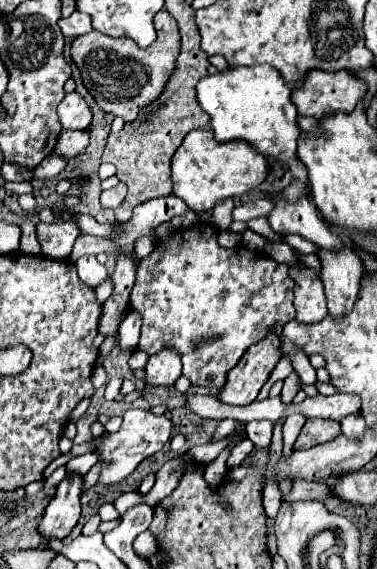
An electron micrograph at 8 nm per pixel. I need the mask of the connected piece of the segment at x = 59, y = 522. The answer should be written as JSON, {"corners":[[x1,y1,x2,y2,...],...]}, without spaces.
{"corners":[[66,472,64,480,58,484,54,498,50,500,44,518,38,526,44,542,48,538,66,538,80,518,80,496,82,496,84,476,78,472]]}

